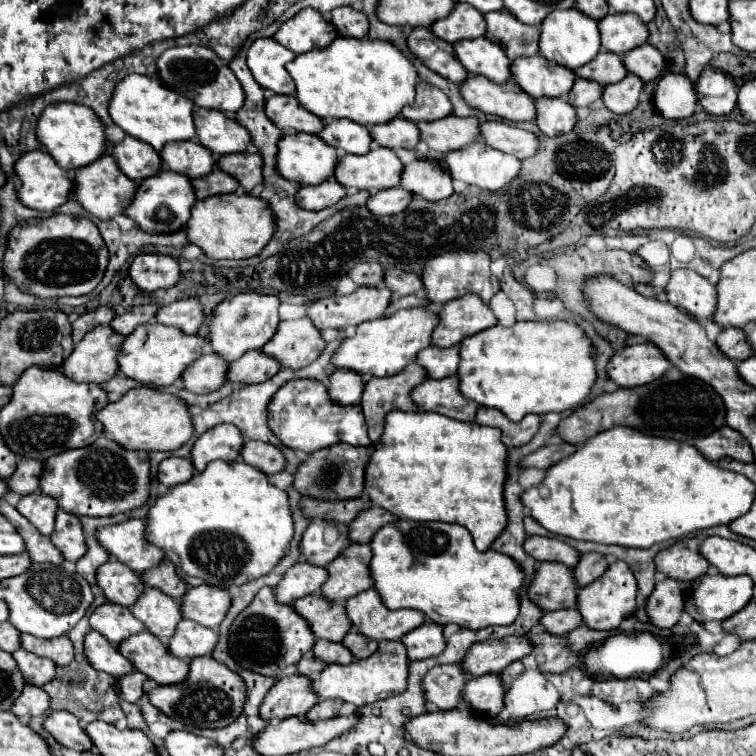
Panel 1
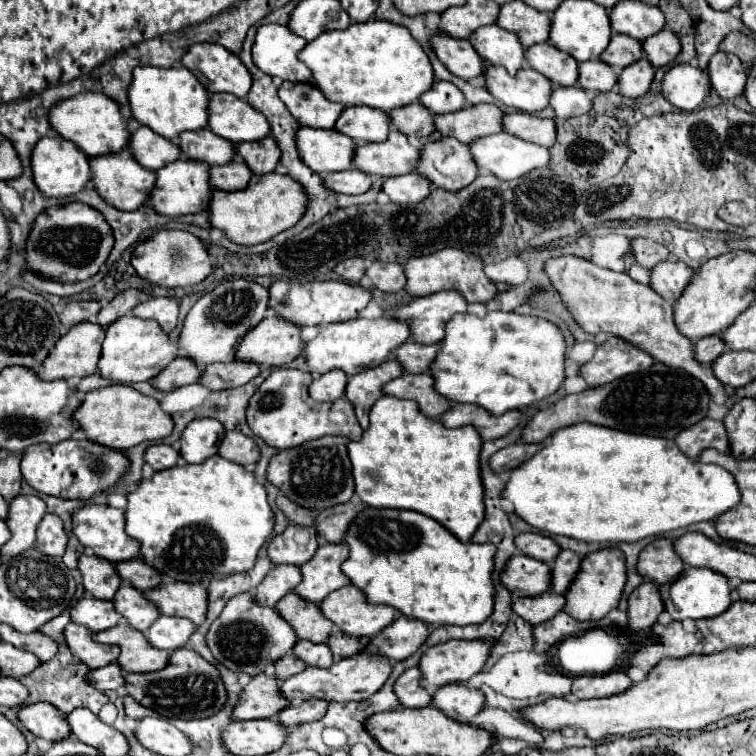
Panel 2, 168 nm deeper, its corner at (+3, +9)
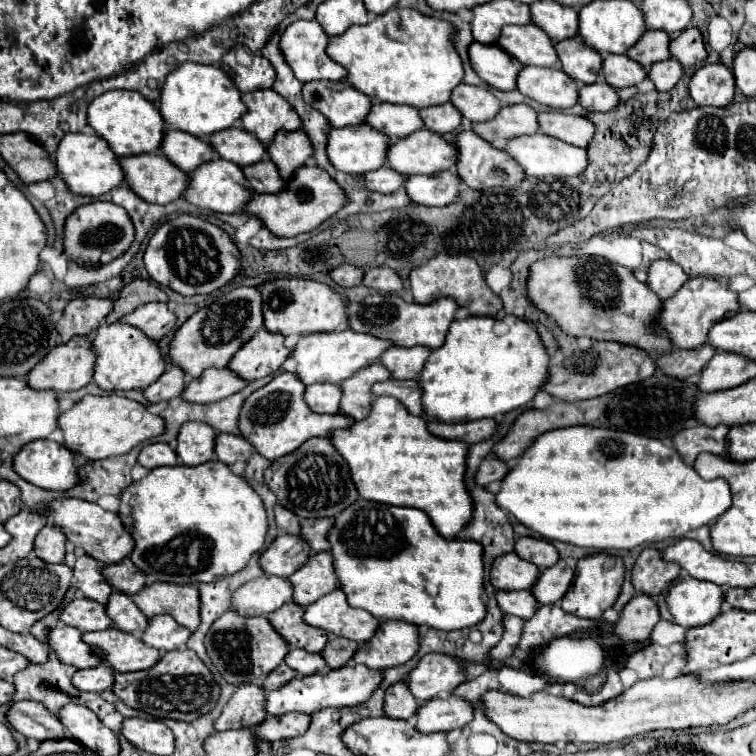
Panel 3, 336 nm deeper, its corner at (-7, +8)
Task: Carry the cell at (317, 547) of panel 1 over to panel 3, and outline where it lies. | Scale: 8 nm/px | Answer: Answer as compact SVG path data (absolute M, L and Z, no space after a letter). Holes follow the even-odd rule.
M281 534L273 540L269 550L261 552L259 564L265 574L275 574L287 578L307 562L311 556L309 544L299 536Z

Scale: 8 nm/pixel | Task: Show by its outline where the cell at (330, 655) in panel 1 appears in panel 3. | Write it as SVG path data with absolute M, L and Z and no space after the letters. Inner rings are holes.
M293 648L289 650L289 654L285 656L285 662L289 668L293 668L299 676L309 676L309 674L321 674L327 670L325 660L321 658L321 654L309 654L303 652L301 648Z

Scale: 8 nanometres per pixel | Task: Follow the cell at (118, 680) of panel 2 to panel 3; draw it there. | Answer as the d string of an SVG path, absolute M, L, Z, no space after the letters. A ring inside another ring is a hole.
M99 664L95 668L85 668L85 670L77 670L75 676L71 676L71 684L75 684L75 688L83 690L83 692L103 692L107 688L111 688L113 684L113 670L107 668L107 664Z

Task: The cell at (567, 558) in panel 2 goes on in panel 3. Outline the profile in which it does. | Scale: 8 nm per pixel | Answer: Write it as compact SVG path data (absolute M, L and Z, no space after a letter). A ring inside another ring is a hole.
M559 560L553 568L541 570L537 582L531 588L531 594L539 604L555 604L567 592L573 582L573 568L569 568L563 560Z

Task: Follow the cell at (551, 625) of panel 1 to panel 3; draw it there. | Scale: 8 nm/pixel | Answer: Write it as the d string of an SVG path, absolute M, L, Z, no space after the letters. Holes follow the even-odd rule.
M497 590L495 598L497 598L499 608L505 614L513 614L513 616L519 616L523 620L527 620L539 608L539 604L535 602L535 598L529 590L513 590L513 592Z

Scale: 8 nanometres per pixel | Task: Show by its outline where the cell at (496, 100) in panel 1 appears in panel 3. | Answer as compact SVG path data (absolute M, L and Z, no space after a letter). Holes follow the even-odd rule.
M525 66L517 80L517 90L555 110L567 110L579 102L579 84L563 70Z

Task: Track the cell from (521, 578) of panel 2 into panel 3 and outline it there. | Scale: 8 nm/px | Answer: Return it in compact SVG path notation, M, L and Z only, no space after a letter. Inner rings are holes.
M509 552L491 564L489 580L499 590L531 590L539 576L539 568L527 560L521 560L517 554Z

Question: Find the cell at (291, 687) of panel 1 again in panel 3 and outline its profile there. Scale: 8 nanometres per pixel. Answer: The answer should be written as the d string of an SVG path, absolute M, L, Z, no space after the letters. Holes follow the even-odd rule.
M243 684L229 698L221 716L215 720L213 728L217 732L239 730L239 728L245 728L245 726L253 728L267 718L263 704L265 704L265 690L259 688L259 686Z

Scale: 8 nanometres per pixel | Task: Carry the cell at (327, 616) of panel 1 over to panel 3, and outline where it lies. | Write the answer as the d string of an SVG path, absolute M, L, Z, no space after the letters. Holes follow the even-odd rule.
M295 602L283 604L279 610L267 614L271 626L283 636L289 648L303 648L307 652L321 652L327 644L327 634L303 622L303 608Z

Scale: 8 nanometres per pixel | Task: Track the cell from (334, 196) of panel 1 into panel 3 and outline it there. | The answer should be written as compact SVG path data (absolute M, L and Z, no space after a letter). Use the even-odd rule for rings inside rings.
M381 166L379 170L367 172L363 176L363 182L367 188L371 188L375 192L383 192L383 194L393 194L405 184L403 176L397 170L393 170L391 166Z

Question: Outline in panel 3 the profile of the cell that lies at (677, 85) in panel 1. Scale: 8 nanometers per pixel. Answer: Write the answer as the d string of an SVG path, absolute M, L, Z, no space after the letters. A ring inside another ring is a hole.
M705 64L693 74L689 94L699 106L727 106L737 90L733 78L731 68L725 64Z

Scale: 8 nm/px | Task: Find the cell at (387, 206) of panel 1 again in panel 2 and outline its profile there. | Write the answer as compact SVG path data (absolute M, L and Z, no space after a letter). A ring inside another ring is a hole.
M407 173L401 177L389 177L383 183L383 193L399 205L419 203L429 195L429 181L417 173Z

